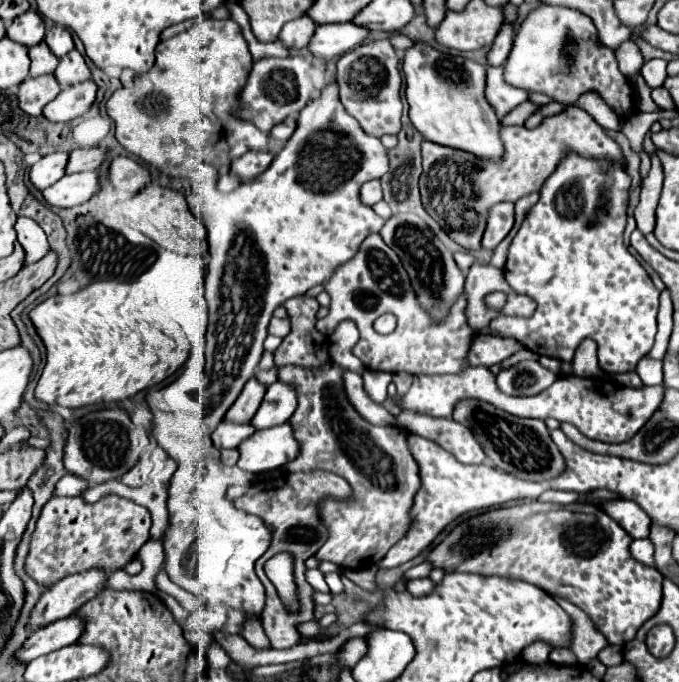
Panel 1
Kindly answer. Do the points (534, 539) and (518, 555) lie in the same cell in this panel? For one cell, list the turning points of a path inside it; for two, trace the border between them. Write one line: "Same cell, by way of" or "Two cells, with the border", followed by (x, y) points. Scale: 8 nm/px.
Same cell, by way of (525, 544)

